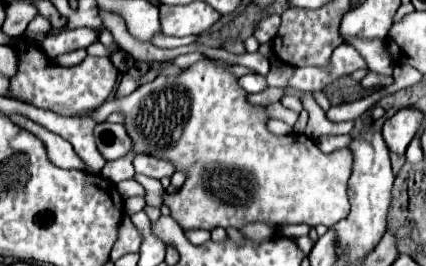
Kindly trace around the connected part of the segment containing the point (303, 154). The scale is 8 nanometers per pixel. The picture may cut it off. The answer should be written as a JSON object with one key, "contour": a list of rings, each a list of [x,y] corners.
{"contour":[[[203,56],[199,62],[191,64],[187,70],[175,74],[175,76],[157,76],[153,82],[147,82],[147,84],[141,84],[133,94],[129,96],[123,96],[123,98],[111,98],[107,100],[95,114],[97,120],[103,120],[107,118],[107,110],[111,112],[123,112],[125,116],[125,130],[127,134],[131,136],[133,140],[133,150],[135,154],[153,154],[155,158],[167,158],[167,162],[173,162],[175,170],[177,172],[187,172],[187,180],[185,184],[181,186],[181,189],[175,193],[163,193],[163,202],[169,206],[171,210],[171,216],[179,222],[179,226],[183,230],[195,230],[195,228],[203,228],[203,230],[213,230],[217,226],[221,228],[237,228],[241,230],[245,224],[249,222],[263,222],[263,224],[269,224],[269,226],[283,226],[283,224],[309,224],[309,226],[317,226],[317,224],[325,224],[327,228],[331,228],[333,224],[337,224],[339,220],[343,220],[347,214],[349,214],[349,200],[347,200],[347,180],[351,176],[351,164],[353,164],[353,158],[351,158],[351,152],[347,148],[339,148],[331,154],[325,154],[317,148],[317,144],[307,138],[305,134],[287,134],[287,136],[275,136],[269,132],[267,128],[267,122],[269,122],[269,116],[267,116],[267,110],[265,106],[255,106],[255,104],[249,104],[247,102],[247,92],[239,86],[239,78],[229,70],[231,64],[225,62],[225,60],[217,60],[217,58],[209,58],[209,56]]]}

